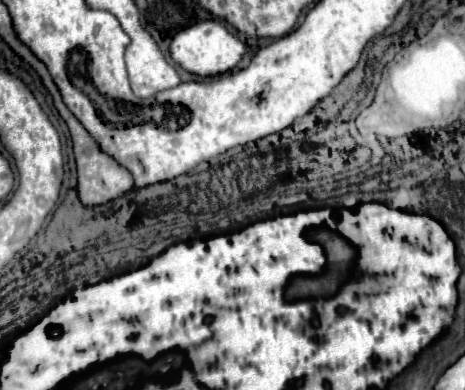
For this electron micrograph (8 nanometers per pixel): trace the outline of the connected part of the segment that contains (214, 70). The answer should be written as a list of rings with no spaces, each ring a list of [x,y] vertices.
[[[204,20],[180,30],[170,42],[170,58],[194,76],[218,76],[232,70],[244,56],[246,46],[230,34],[218,20]]]

